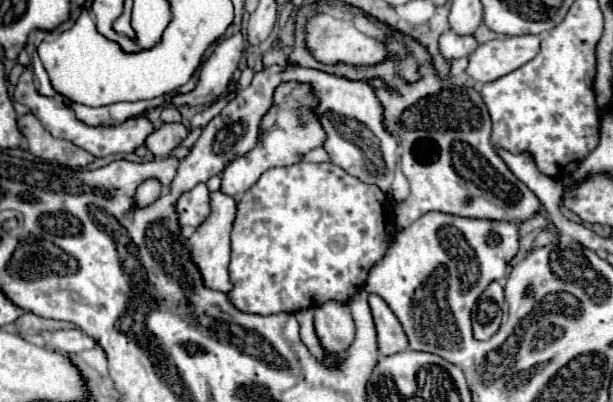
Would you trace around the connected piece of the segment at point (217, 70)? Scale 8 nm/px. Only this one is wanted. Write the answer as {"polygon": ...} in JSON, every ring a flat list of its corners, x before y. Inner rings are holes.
{"polygon":[[223,40,215,46,213,54,205,60,199,72,199,82,189,94,177,94,171,102,173,106,205,106,211,104,223,90,227,90,229,80,237,68,233,58,233,40]]}

